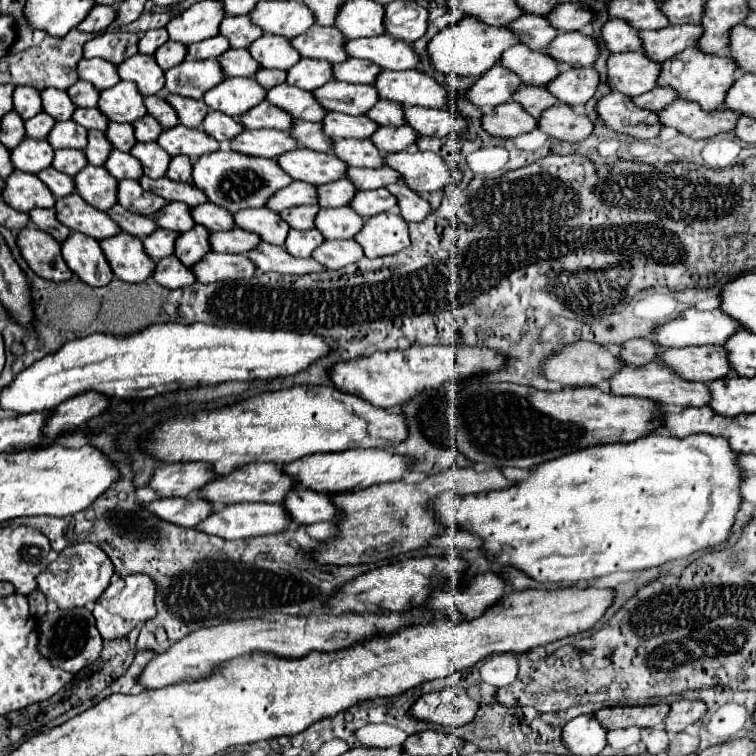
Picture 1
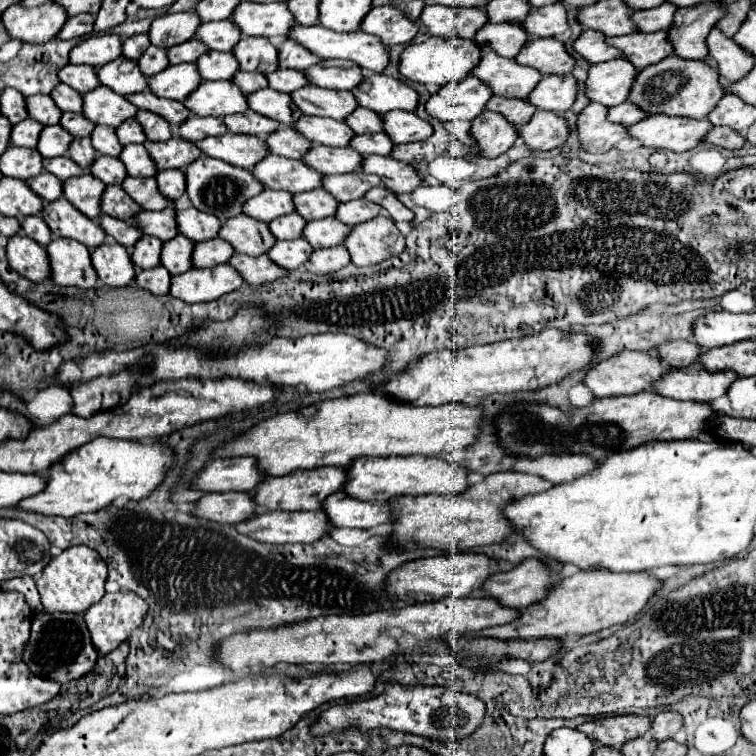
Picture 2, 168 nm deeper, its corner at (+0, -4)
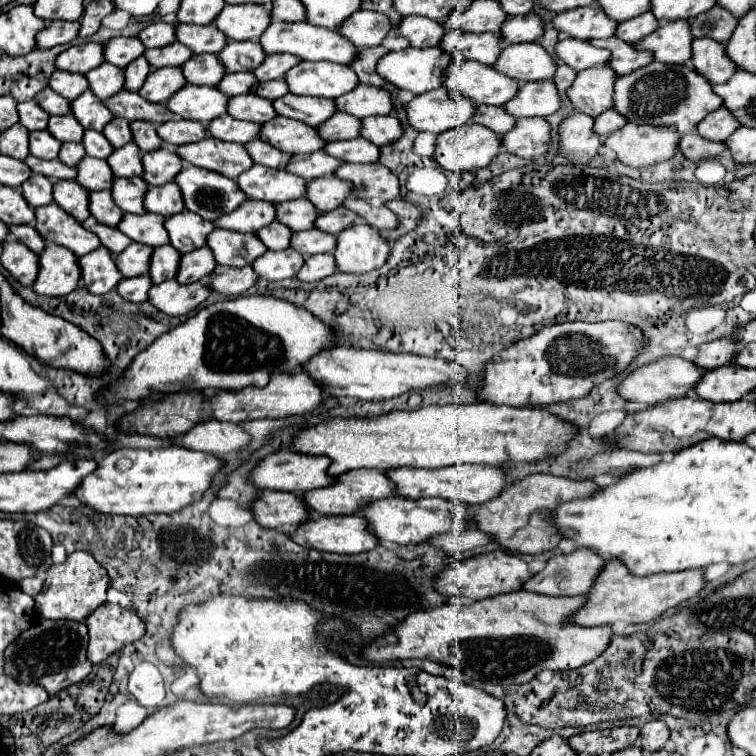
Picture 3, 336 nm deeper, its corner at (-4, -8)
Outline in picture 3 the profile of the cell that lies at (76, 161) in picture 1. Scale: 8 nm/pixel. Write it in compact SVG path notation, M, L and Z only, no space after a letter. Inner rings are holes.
M32 155L26 157L26 165L32 169L32 173L40 173L52 181L58 179L76 179L76 167L68 167L64 163L60 163L60 159L52 159L52 161L44 161L44 159L36 159Z

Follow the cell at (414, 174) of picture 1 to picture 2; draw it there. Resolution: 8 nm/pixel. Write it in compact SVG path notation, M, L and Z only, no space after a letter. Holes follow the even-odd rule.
M368 155L368 157L364 157L364 161L360 165L360 171L378 175L382 179L384 187L388 191L392 191L394 195L410 193L412 189L416 189L420 185L418 173L408 163L396 161L392 157Z

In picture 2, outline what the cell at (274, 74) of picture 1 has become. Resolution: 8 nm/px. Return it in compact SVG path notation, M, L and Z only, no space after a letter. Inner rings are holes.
M238 71L236 77L232 77L232 83L236 83L240 89L244 89L244 93L254 93L256 89L264 89L268 87L268 81L262 73L248 73L248 71Z

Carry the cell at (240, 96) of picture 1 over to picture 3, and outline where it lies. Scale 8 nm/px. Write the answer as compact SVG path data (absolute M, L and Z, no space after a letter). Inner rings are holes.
M186 85L170 97L166 107L182 119L208 123L228 111L228 95L220 93L218 87Z

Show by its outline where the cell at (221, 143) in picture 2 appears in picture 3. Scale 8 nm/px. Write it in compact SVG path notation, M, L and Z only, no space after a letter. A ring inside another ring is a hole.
M214 137L178 147L178 155L190 165L222 173L230 179L236 179L242 171L254 165L252 157L244 153L244 145L216 141Z

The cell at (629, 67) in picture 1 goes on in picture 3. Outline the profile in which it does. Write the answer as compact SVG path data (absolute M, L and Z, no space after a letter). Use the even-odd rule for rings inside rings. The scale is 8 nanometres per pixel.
M596 65L580 71L574 85L568 89L572 105L592 117L612 109L612 85L616 77L618 75L612 73L608 65Z

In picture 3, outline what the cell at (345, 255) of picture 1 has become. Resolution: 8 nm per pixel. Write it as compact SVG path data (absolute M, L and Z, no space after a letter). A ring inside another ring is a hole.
M318 253L306 259L306 263L302 265L296 277L300 281L320 281L332 273L336 273L336 259L332 257L332 253L330 255Z

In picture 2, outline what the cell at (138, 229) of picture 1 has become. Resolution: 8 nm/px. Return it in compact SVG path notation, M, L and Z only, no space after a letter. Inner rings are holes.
M102 215L98 219L98 225L102 227L102 231L106 235L114 237L114 241L120 243L122 247L126 247L128 251L132 251L138 237L142 237L142 233L138 229L132 229L132 225L128 225L126 221L120 221L120 219L114 219L114 217L108 217L108 215Z

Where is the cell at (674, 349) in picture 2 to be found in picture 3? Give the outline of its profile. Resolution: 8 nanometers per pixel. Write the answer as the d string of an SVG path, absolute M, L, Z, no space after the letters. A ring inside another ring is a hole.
M724 337L724 339L712 341L712 343L700 345L698 355L692 359L692 363L710 371L710 369L730 363L734 353L736 353L736 341L730 337Z

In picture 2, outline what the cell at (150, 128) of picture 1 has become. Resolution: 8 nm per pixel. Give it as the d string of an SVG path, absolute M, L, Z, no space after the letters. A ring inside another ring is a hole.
M126 119L118 129L116 129L118 141L122 145L128 143L144 143L144 131L140 129L140 123L136 119Z

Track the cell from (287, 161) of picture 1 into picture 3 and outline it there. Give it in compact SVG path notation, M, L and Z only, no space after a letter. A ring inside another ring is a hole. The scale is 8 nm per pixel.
M254 165L252 169L244 171L236 183L248 195L248 199L262 199L270 203L304 197L304 185L308 185L294 173L282 169L264 169L264 165Z

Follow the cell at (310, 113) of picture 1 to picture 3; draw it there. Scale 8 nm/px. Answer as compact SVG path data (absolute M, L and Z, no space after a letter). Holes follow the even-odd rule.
M254 93L230 97L228 113L232 117L236 117L236 119L254 121L254 123L272 121L274 117L278 117L276 109L272 109L272 103L268 99L264 99L264 97L256 97Z

